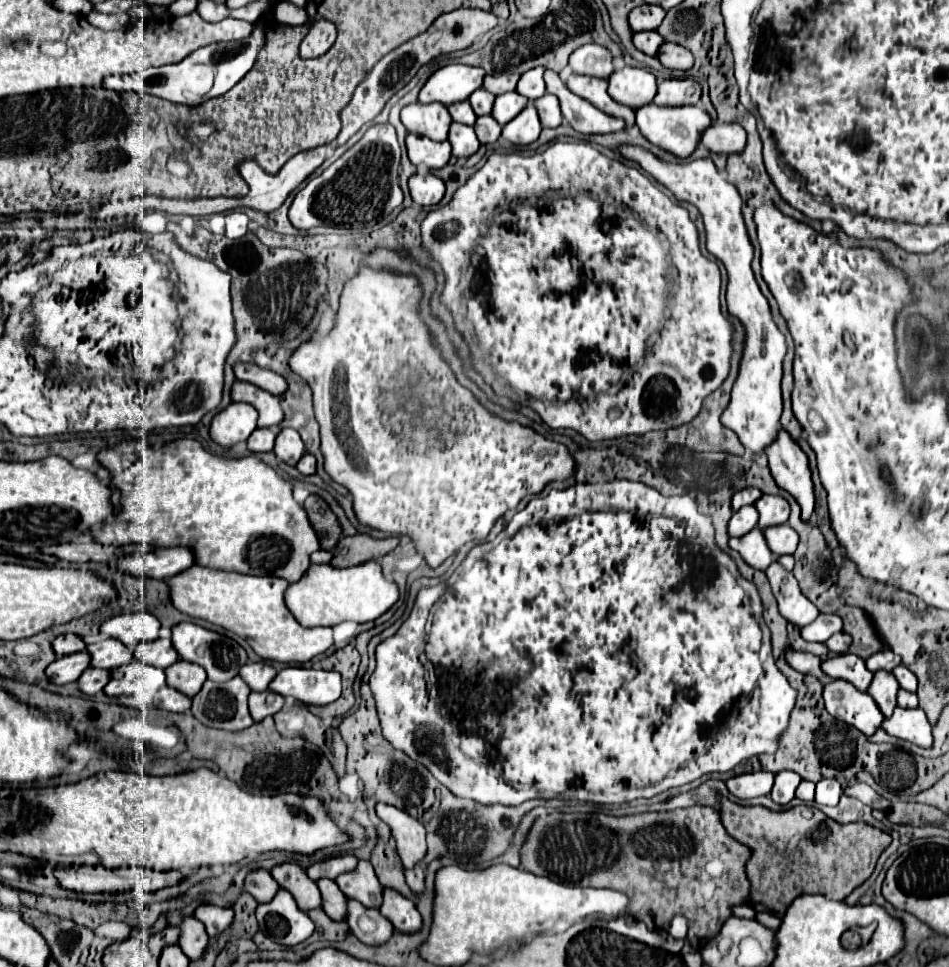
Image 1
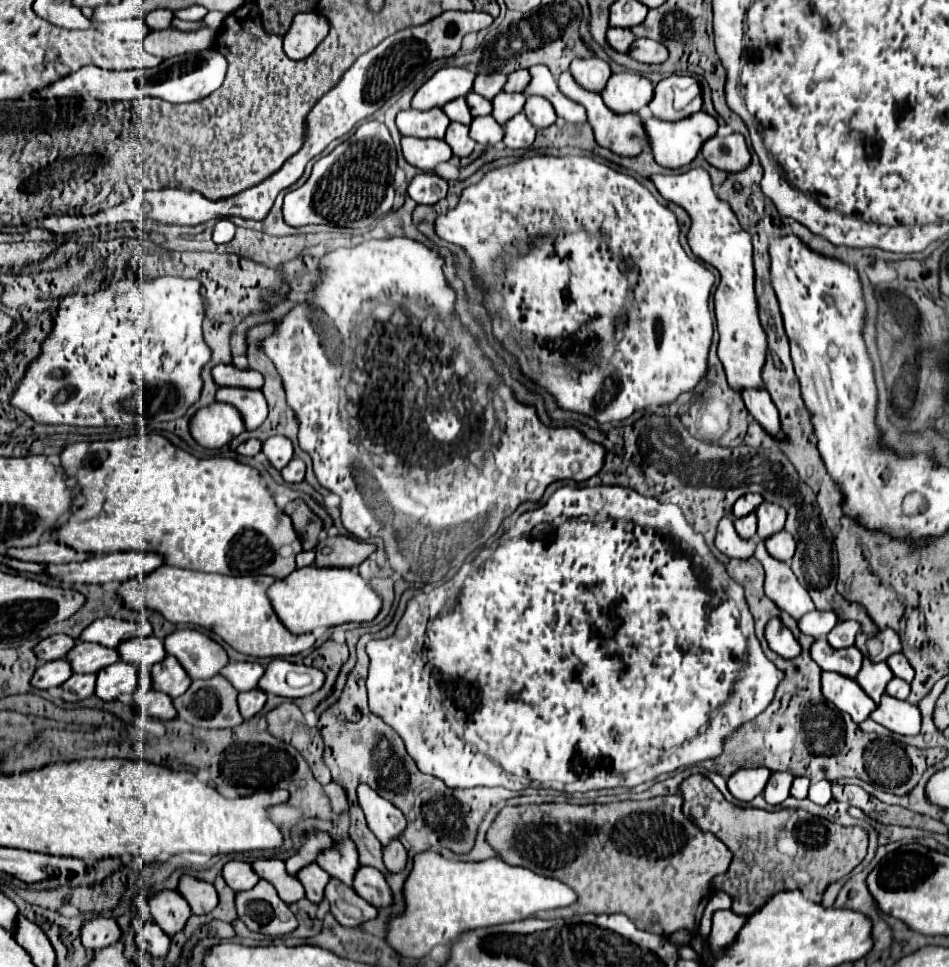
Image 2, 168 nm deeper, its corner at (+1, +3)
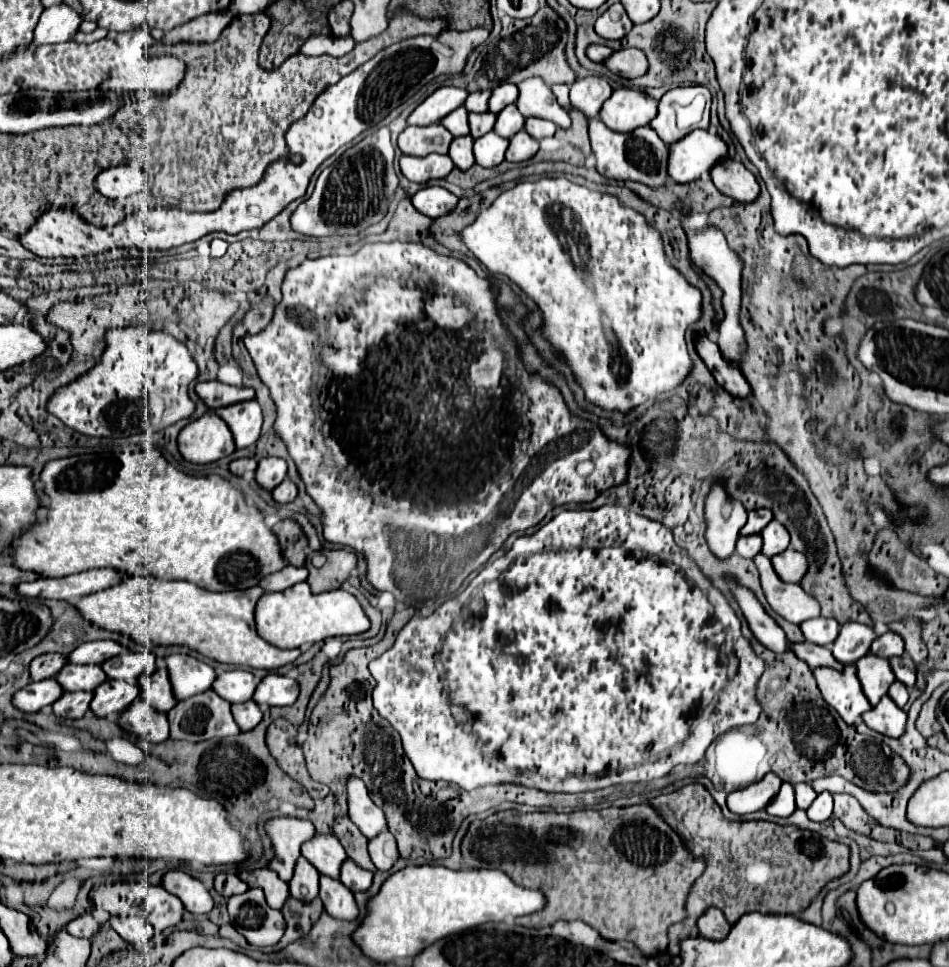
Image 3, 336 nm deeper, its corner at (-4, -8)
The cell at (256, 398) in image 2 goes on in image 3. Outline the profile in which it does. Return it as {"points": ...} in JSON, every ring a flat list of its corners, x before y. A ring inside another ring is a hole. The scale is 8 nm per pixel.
{"points":[[254,399,220,407,214,413,226,421,228,429,232,431,236,449,244,449,258,441,262,429,262,409]]}

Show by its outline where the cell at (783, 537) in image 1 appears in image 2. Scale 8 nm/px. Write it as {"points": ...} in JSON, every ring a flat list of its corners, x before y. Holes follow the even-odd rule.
{"points":[[781,530,765,540,765,548,773,558,789,562,795,554,795,538,787,530]]}

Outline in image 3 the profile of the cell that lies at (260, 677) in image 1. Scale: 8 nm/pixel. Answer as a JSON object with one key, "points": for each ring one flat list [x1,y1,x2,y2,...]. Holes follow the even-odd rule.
{"points":[[234,669,234,671,226,671,226,673,218,675,216,681,212,683,212,689,230,703,244,703,244,701,252,699,256,681,250,671]]}

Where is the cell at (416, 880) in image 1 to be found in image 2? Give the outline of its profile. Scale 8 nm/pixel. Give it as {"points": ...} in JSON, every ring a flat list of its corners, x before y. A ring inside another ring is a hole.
{"points":[[393,840,389,846,383,850,383,860,389,872,397,874,407,866,407,850,401,846,399,840]]}

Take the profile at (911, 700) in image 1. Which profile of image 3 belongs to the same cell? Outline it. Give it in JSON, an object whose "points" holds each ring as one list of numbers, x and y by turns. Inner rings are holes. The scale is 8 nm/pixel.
{"points":[[894,681,888,689,888,695,892,697,892,701,898,705,898,707,904,707,908,703,908,689,900,683,900,681]]}

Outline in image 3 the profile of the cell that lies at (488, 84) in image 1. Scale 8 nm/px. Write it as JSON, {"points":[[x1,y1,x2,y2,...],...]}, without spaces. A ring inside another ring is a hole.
{"points":[[474,91,464,101,464,107,470,113,486,113,488,111,488,99,490,99,490,91]]}

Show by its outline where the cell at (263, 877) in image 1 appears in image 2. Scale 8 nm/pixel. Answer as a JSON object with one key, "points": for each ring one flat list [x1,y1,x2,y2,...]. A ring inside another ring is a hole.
{"points":[[227,862,223,868,223,878,235,892,249,890,259,882,259,876,247,862]]}

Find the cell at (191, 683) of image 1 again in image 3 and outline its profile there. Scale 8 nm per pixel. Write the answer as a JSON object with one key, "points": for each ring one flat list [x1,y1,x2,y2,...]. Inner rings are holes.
{"points":[[160,665,152,675,142,675,138,683,140,683,140,699,152,705,154,709,168,713,176,705,176,699,172,695,172,687,168,681,168,671,164,665]]}

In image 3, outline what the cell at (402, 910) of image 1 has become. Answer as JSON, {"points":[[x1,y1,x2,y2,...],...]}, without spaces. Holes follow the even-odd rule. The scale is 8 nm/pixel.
{"points":[[346,859,342,863,342,875,340,881,350,889,350,891,366,891,372,883,372,873,358,867,352,859]]}

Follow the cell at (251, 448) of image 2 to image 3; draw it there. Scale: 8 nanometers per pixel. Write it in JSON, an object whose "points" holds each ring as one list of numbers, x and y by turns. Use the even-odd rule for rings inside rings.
{"points":[[236,459,228,467,230,467,230,473,232,475,242,477,246,471,250,471,250,473,256,471,256,465,258,465,258,461,254,461,254,459]]}

